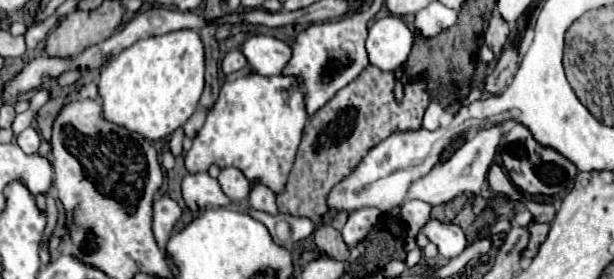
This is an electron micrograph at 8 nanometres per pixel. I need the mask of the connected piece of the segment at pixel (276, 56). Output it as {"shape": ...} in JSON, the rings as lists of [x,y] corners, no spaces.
{"shape":[[[249,36],[241,46],[243,56],[253,72],[261,76],[275,76],[281,74],[287,58],[291,58],[291,48],[273,36]]]}

